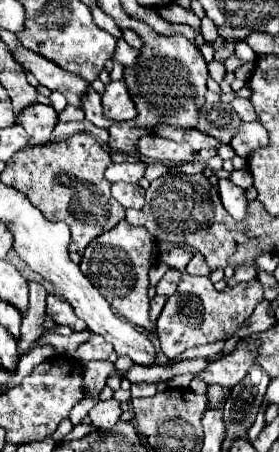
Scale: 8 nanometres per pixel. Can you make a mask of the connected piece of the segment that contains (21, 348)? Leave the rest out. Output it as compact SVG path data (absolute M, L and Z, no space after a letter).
M29 282L29 306L21 320L21 338L17 342L19 356L27 354L31 344L43 336L43 318L45 318L45 288L37 282Z

